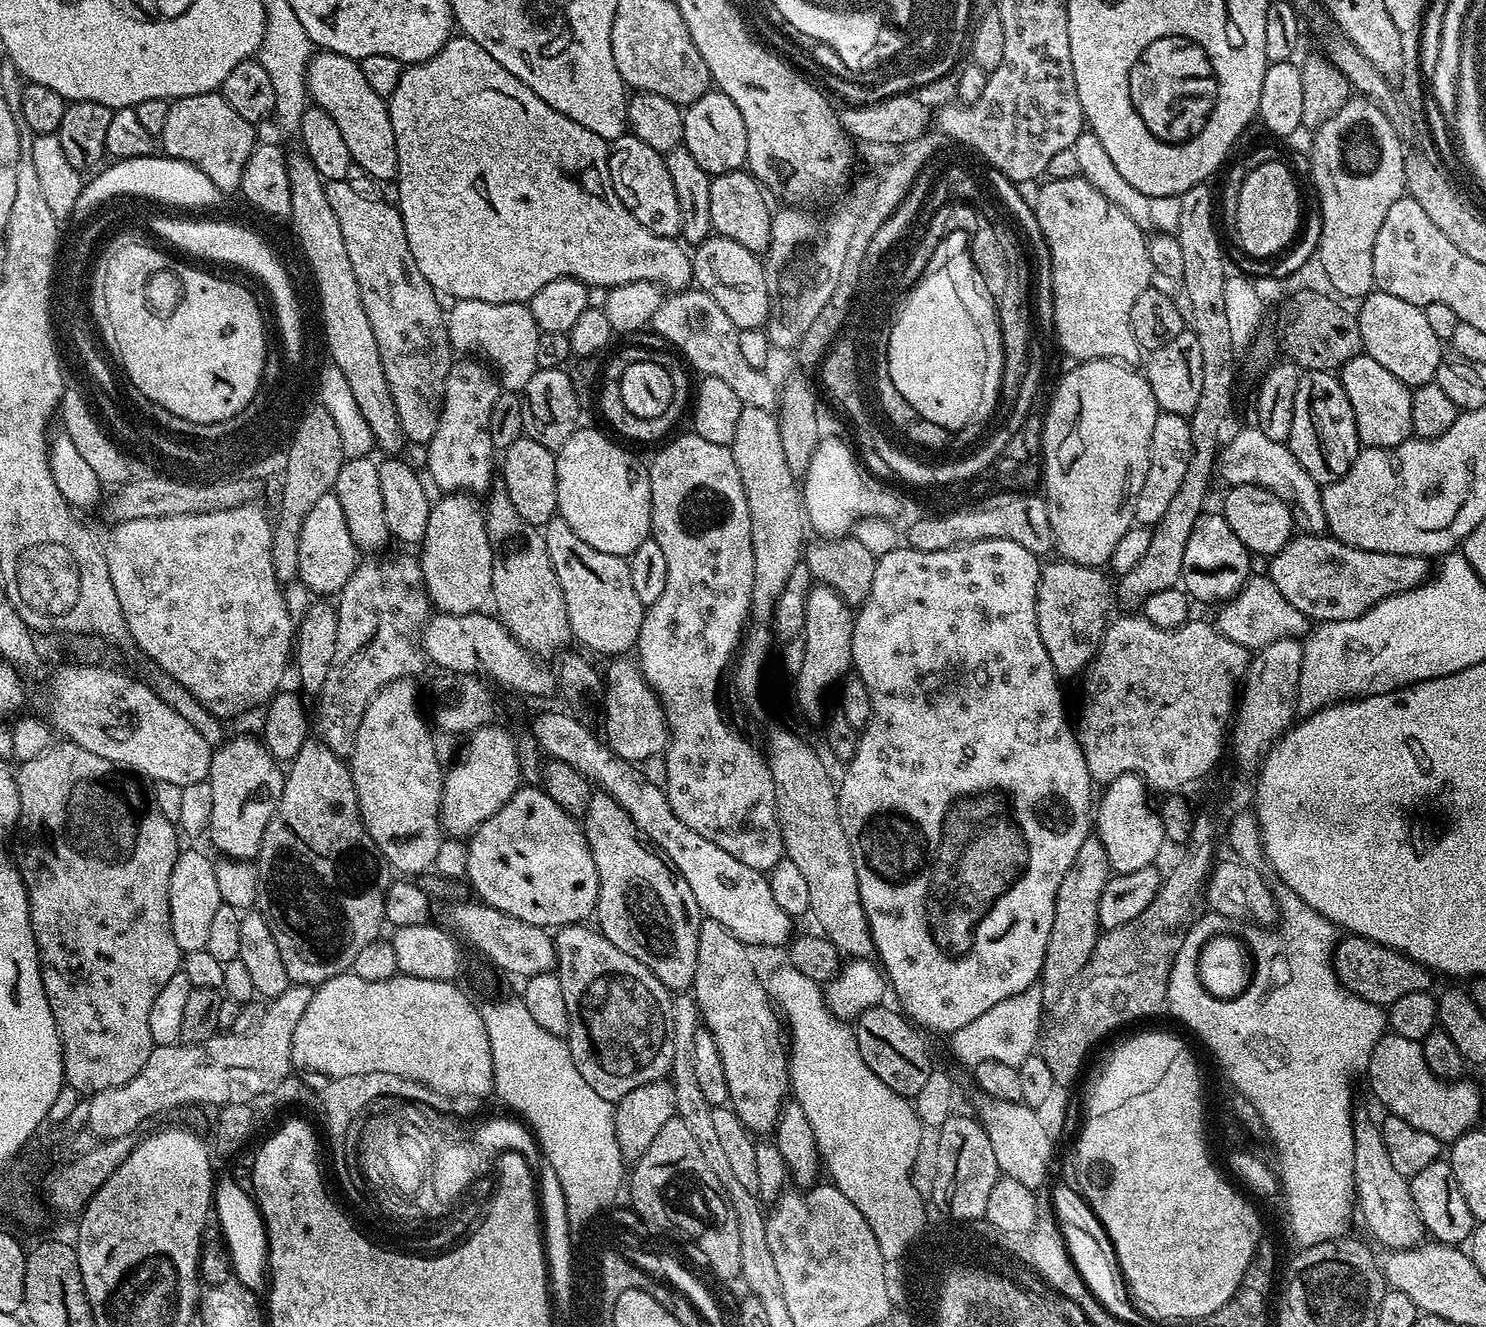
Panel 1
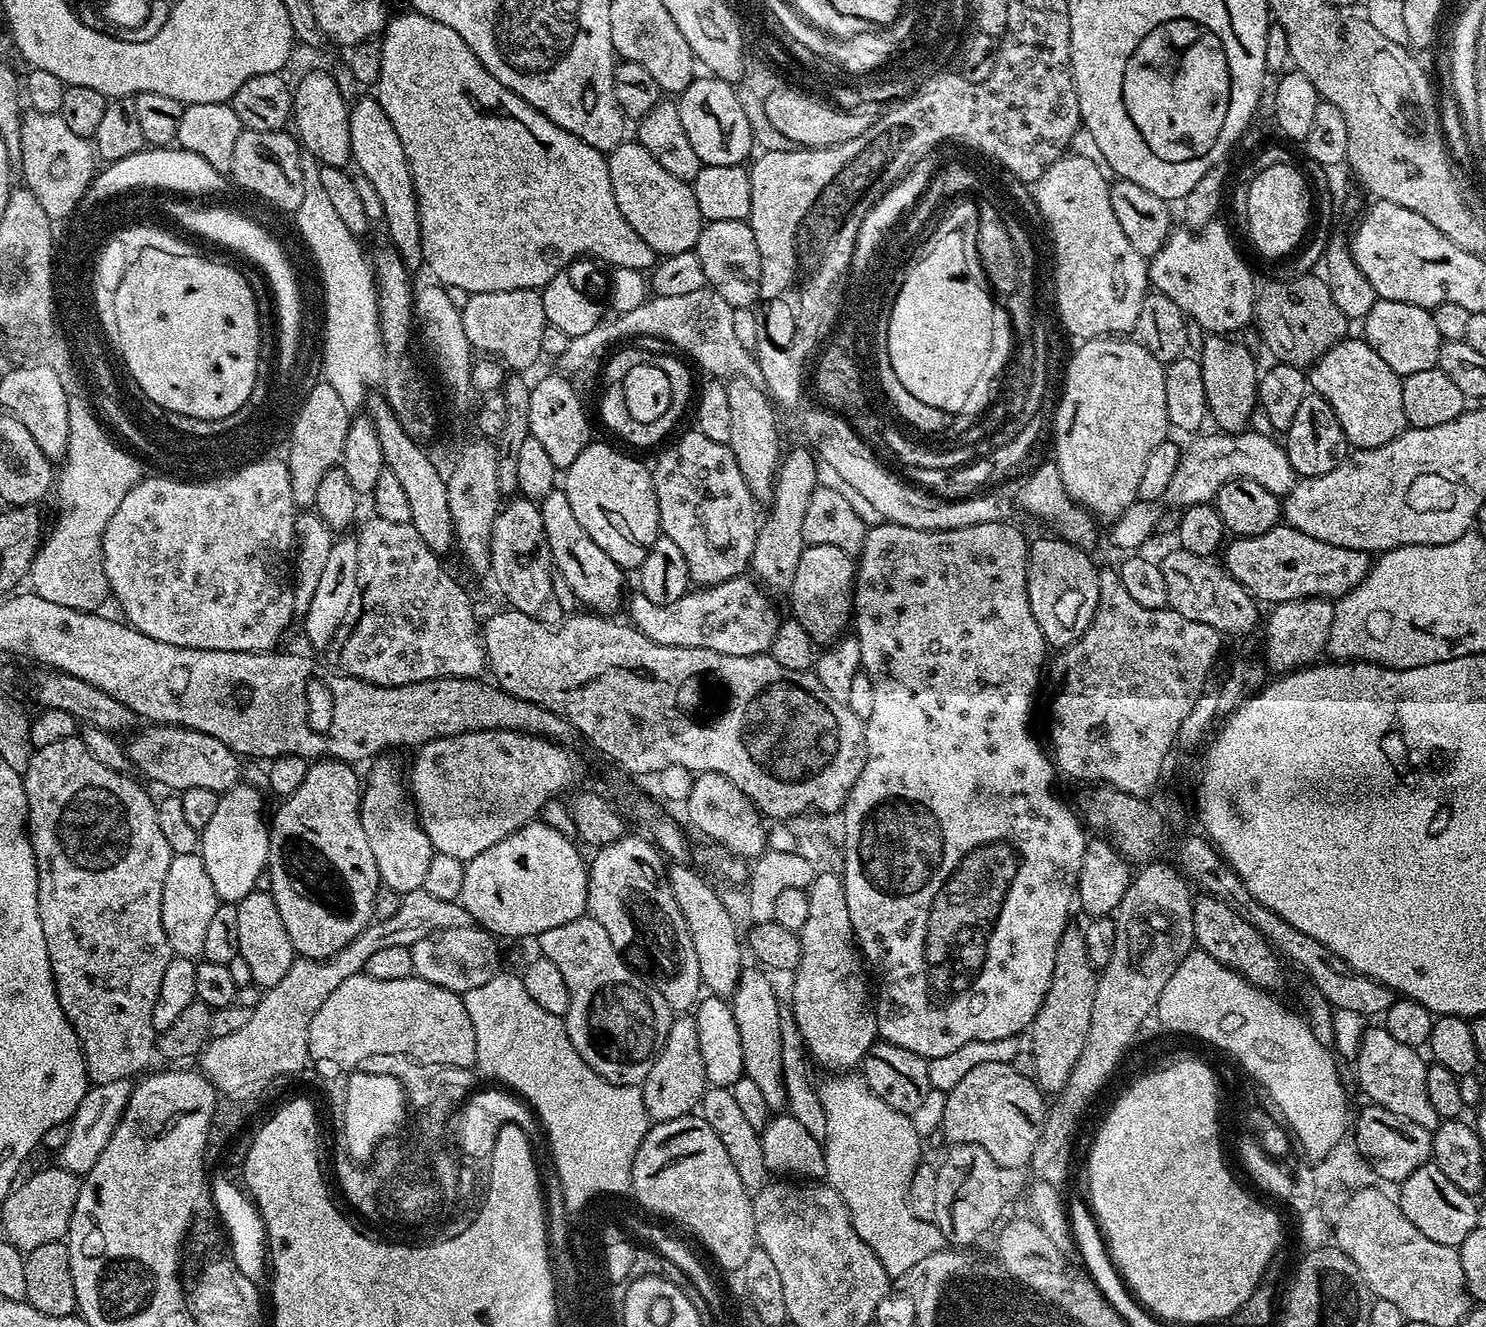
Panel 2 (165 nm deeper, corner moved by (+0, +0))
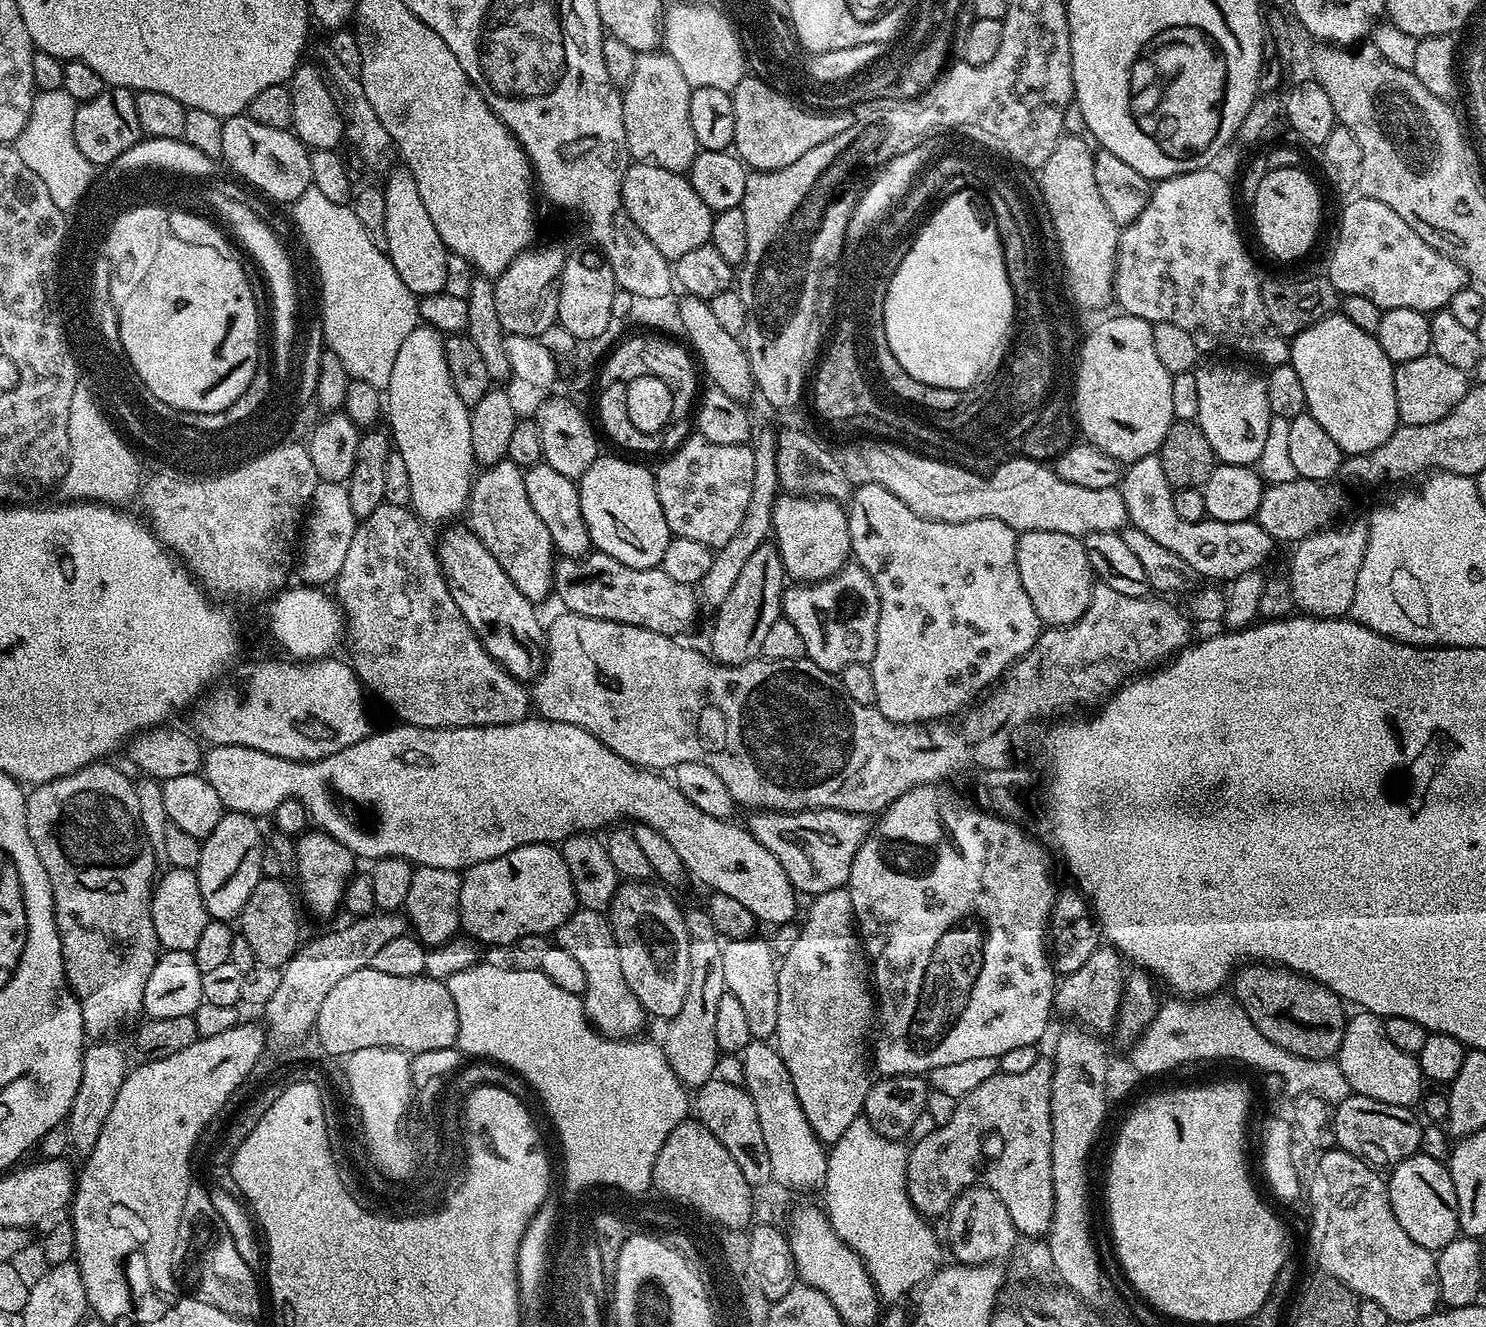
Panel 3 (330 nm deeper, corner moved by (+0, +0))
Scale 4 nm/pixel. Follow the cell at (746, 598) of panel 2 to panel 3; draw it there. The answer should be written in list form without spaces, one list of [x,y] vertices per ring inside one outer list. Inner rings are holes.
[[[595,550],[589,551],[588,555],[583,558],[564,558],[555,565],[554,568],[554,592],[557,596],[560,595],[560,600],[564,603],[563,607],[569,612],[577,612],[583,616],[589,616],[590,618],[602,618],[603,620],[609,620],[610,622],[618,622],[619,624],[629,624],[630,626],[642,626],[646,630],[654,630],[660,632],[664,636],[670,636],[673,638],[679,637],[679,632],[684,632],[692,623],[696,620],[696,600],[698,604],[698,592],[693,585],[683,584],[682,582],[674,582],[674,578],[670,578],[670,574],[664,572],[663,567],[657,566],[654,568],[635,568],[634,566],[626,566],[622,562],[618,562],[614,558],[610,558],[604,552],[598,552]]]

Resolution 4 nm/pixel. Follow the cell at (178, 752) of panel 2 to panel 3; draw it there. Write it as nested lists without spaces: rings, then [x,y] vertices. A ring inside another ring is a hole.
[[[529,718],[522,722],[514,722],[506,726],[482,726],[481,728],[420,728],[417,724],[405,722],[401,728],[388,728],[385,732],[373,731],[362,742],[356,742],[346,750],[340,750],[338,754],[330,754],[321,760],[287,760],[286,758],[274,758],[274,754],[262,754],[262,750],[250,750],[246,746],[230,746],[229,744],[217,744],[209,747],[204,754],[203,776],[208,779],[210,786],[222,798],[225,809],[230,812],[241,812],[253,818],[267,817],[276,811],[282,802],[297,800],[306,806],[308,819],[319,831],[334,837],[342,846],[352,851],[352,855],[361,861],[375,862],[384,856],[402,858],[409,864],[419,867],[446,867],[457,870],[467,870],[474,867],[478,862],[486,862],[498,858],[515,848],[521,848],[527,844],[551,844],[559,845],[561,841],[576,833],[595,833],[595,828],[607,829],[624,819],[632,820],[650,826],[663,834],[666,842],[674,846],[678,858],[682,858],[687,875],[696,880],[701,880],[712,892],[720,892],[725,901],[741,904],[752,916],[765,920],[771,926],[788,926],[796,916],[796,899],[798,893],[792,887],[786,870],[781,866],[778,858],[748,831],[747,827],[740,828],[728,820],[719,820],[710,814],[703,813],[698,806],[694,806],[681,790],[676,788],[673,781],[667,775],[656,770],[641,770],[635,764],[626,762],[618,754],[614,754],[594,734],[590,734],[584,728],[579,728],[566,722],[554,722],[543,718]]]

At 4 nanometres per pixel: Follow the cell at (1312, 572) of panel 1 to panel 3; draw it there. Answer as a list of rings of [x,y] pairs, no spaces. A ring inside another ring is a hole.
[[[1159,455],[1143,456],[1131,461],[1123,469],[1118,487],[1126,506],[1128,524],[1142,530],[1146,538],[1154,538],[1154,542],[1178,554],[1178,558],[1182,558],[1182,562],[1186,562],[1186,566],[1190,566],[1197,577],[1209,576],[1212,579],[1209,581],[1212,582],[1231,582],[1247,571],[1261,567],[1264,556],[1260,553],[1260,548],[1270,544],[1266,530],[1262,530],[1255,519],[1250,519],[1234,522],[1230,530],[1220,530],[1224,532],[1204,532],[1203,523],[1195,524],[1178,518],[1172,501],[1173,489],[1169,487],[1166,475],[1163,474]]]

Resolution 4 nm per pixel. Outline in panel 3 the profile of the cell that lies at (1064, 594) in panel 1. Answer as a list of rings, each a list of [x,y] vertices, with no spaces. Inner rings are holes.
[[[1050,530],[1021,532],[1016,538],[1016,565],[1018,566],[1018,574],[1022,578],[1022,590],[1026,590],[1041,625],[1065,628],[1068,624],[1078,622],[1078,618],[1082,618],[1092,597],[1094,573],[1088,557],[1088,550],[1084,548],[1081,537],[1058,534]]]

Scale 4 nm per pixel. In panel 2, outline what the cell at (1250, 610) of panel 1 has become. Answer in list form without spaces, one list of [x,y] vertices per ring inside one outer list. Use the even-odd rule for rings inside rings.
[[[1179,546],[1173,548],[1173,552],[1166,553],[1158,560],[1163,581],[1166,582],[1167,607],[1182,614],[1182,618],[1202,622],[1202,626],[1210,626],[1225,637],[1244,636],[1254,631],[1256,623],[1262,620],[1258,601],[1232,577],[1224,564],[1215,564],[1215,559],[1199,556]]]

